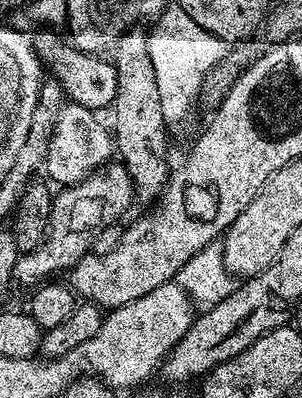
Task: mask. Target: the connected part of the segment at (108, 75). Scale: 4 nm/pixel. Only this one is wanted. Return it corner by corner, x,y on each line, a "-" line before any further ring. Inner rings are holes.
40,28
37,34
32,38
32,46
36,50
36,55
40,58
41,63
46,67
53,79
59,82
61,91
73,103
82,105
95,112
107,111
112,103
116,101
118,92
118,76
116,75
115,65
104,58
96,57
93,53
79,50
72,45
71,41
59,38
55,34
55,29

